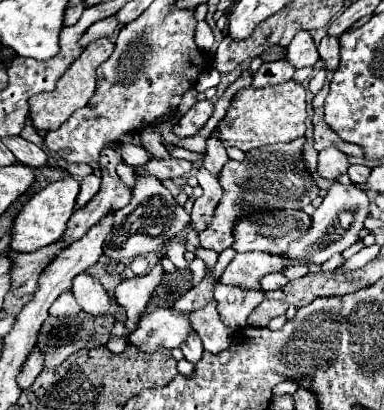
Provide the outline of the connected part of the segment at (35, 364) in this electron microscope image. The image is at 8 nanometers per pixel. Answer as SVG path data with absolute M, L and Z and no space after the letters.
M37 345L33 347L33 351L29 353L29 359L25 359L25 363L21 365L21 375L17 377L17 383L21 389L27 389L35 377L41 373L43 363L41 363L41 351L37 351Z

